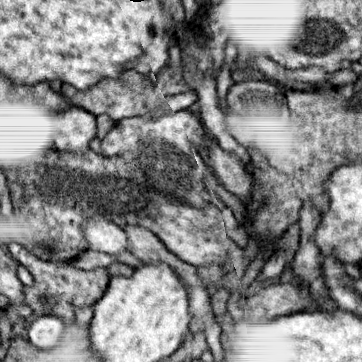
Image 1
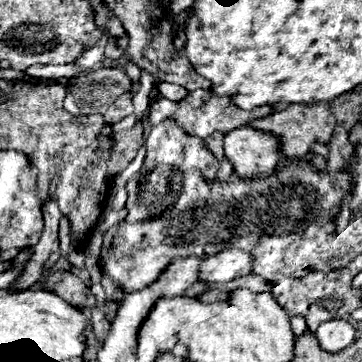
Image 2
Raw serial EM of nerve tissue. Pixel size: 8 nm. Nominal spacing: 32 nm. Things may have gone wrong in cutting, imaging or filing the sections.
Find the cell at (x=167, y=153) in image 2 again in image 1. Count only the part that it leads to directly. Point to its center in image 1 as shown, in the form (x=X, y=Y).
(x=158, y=143)

